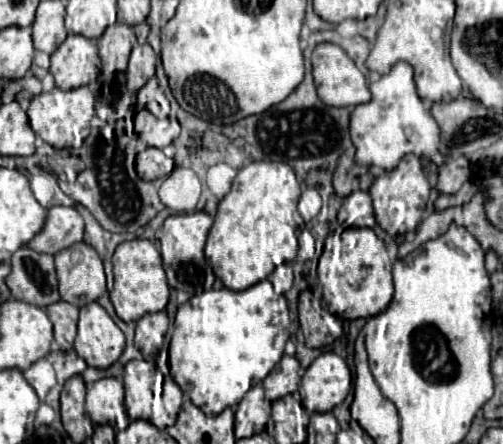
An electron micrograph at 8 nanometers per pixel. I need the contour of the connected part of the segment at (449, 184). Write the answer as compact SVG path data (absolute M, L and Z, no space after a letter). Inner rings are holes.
M467 158L449 160L445 166L439 168L439 180L437 180L437 192L439 194L455 194L463 186L463 182L469 180L471 174L471 162Z

